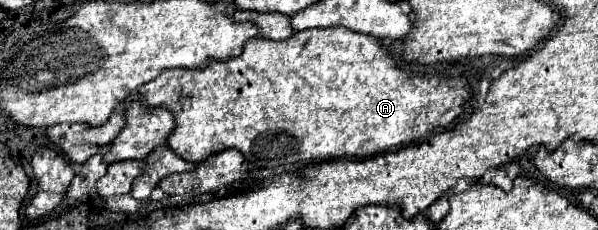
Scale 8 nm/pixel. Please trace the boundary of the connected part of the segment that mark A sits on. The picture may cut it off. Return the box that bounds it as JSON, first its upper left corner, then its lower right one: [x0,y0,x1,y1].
[140,27,470,169]

